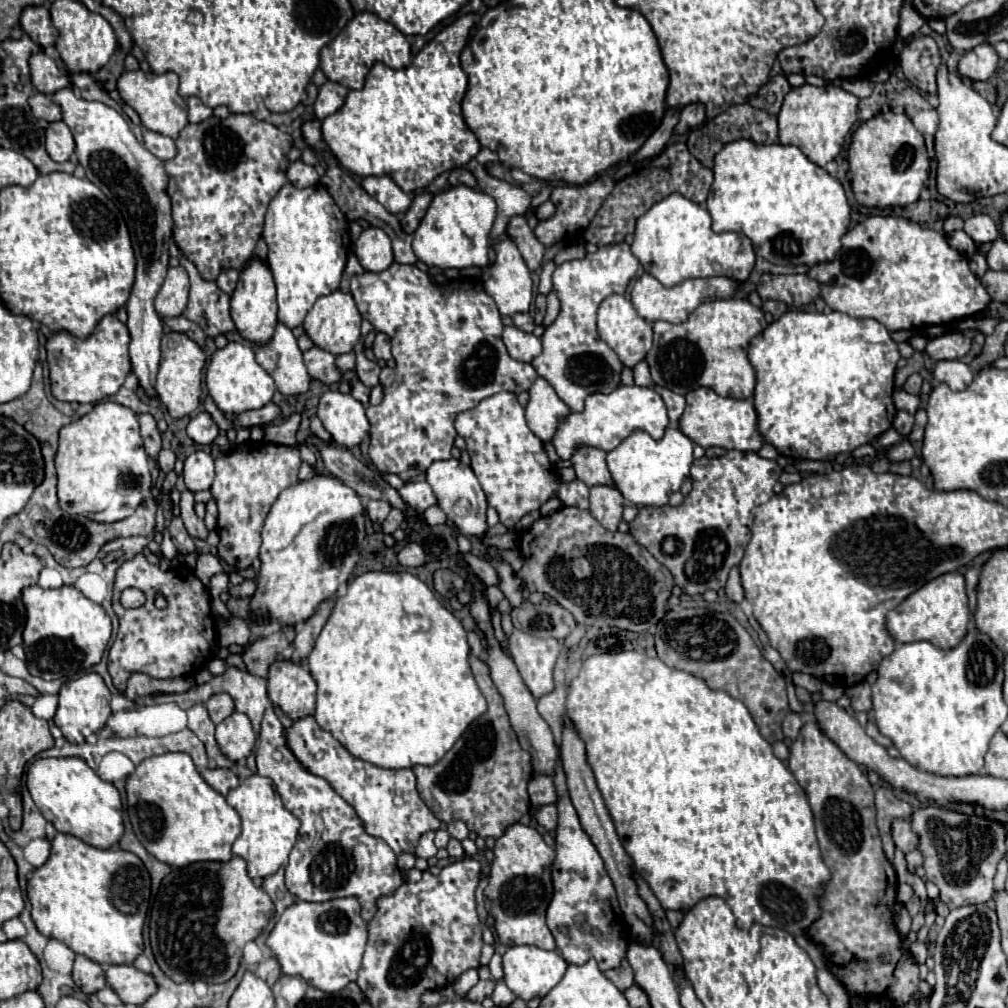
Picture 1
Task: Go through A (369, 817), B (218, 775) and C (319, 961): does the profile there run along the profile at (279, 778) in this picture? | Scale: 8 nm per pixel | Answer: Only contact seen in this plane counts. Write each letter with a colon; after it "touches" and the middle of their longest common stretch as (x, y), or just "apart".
A: touches (338, 795)
B: apart
C: touches (335, 899)

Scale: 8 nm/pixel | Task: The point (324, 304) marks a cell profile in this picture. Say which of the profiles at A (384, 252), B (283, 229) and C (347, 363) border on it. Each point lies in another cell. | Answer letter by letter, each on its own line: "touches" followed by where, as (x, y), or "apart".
A: apart
B: touches (315, 301)
C: touches (344, 353)

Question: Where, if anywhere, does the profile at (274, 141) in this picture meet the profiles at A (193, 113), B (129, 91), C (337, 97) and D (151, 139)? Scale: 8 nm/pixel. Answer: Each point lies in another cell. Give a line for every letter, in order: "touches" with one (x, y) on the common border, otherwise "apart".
A: touches (200, 121)
B: touches (180, 131)
C: apart
D: touches (175, 150)

